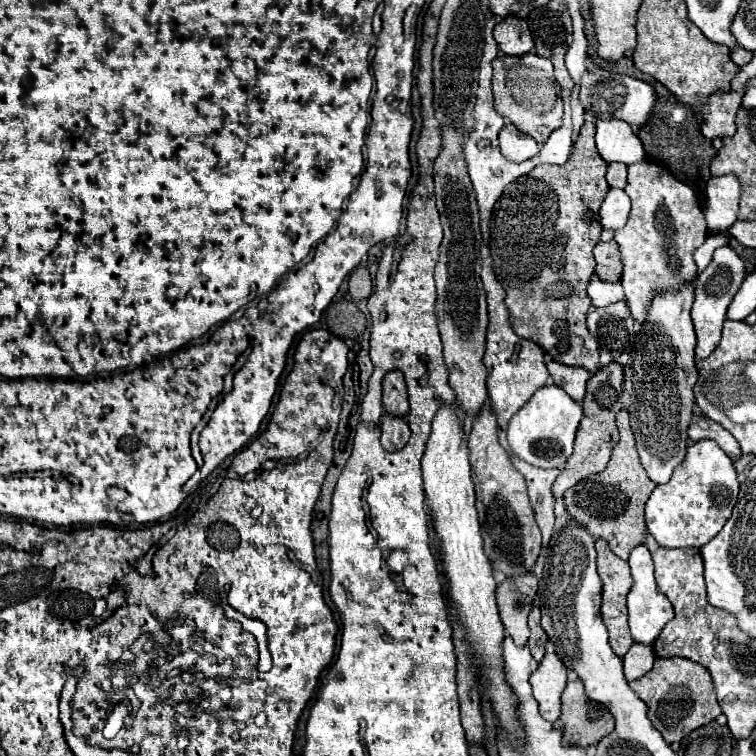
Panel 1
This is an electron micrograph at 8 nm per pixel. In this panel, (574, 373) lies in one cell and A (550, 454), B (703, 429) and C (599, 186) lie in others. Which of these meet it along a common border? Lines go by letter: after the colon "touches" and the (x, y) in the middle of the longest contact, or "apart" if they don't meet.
A: touches (567, 394)
B: apart
C: touches (573, 365)

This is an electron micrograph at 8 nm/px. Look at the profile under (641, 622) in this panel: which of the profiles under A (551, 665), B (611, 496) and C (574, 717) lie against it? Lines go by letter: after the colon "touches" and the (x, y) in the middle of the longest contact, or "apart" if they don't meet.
A: apart
B: touches (632, 549)
C: apart

